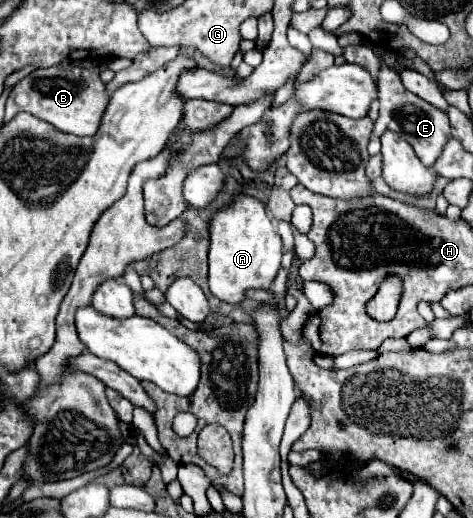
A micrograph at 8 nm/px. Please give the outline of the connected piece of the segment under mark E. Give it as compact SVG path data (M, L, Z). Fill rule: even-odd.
M381 86L379 88L379 104L381 106L379 106L379 118L375 120L375 134L381 136L387 130L399 134L403 140L407 140L413 146L417 158L425 166L433 166L437 156L441 154L441 148L445 146L445 140L449 138L449 118L441 110L429 106L419 96L405 90L403 86L395 86L395 88Z

